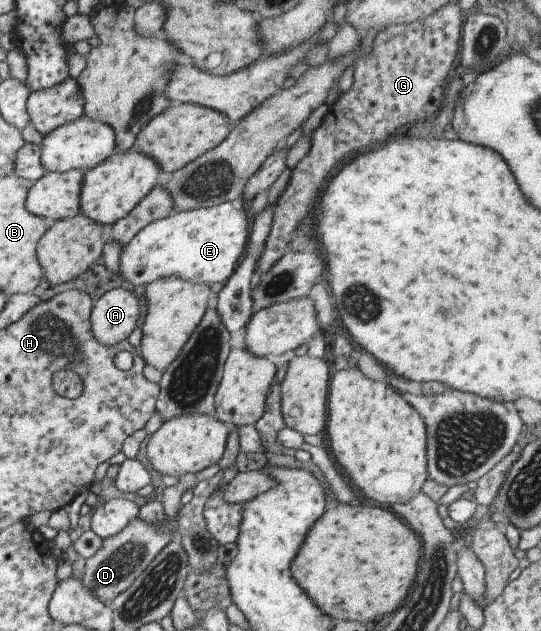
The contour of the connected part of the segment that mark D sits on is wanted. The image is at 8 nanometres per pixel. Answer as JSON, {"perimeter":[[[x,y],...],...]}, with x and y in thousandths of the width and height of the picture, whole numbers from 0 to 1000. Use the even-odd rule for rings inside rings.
{"perimeter":[[[338,753],[320,772],[305,772],[298,792],[305,810],[301,829],[275,832],[275,829],[261,826],[259,819],[246,823],[246,826],[238,826],[235,835],[227,835],[227,842],[192,854],[187,870],[172,883],[159,886],[157,906],[150,914],[150,924],[157,927],[157,933],[165,933],[165,940],[172,940],[179,946],[179,952],[187,952],[187,956],[207,954],[226,937],[238,933],[253,913],[261,911],[275,899],[275,892],[290,883],[290,876],[309,861],[327,854],[325,824],[327,810],[335,807],[336,800],[335,788],[346,775],[357,775],[360,769],[360,753]]]}

